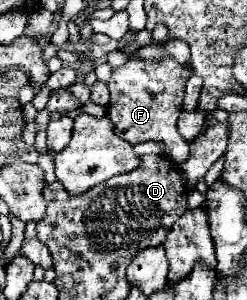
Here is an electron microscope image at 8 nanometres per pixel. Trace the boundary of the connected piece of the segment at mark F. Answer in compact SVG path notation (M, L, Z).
M173 58L161 62L129 60L125 66L115 68L109 80L111 102L107 108L107 116L113 122L113 132L129 144L143 140L163 142L167 146L167 154L171 154L175 162L189 158L189 144L177 130L177 118L183 106L183 88L187 82L181 78L183 68L185 64L177 64Z

